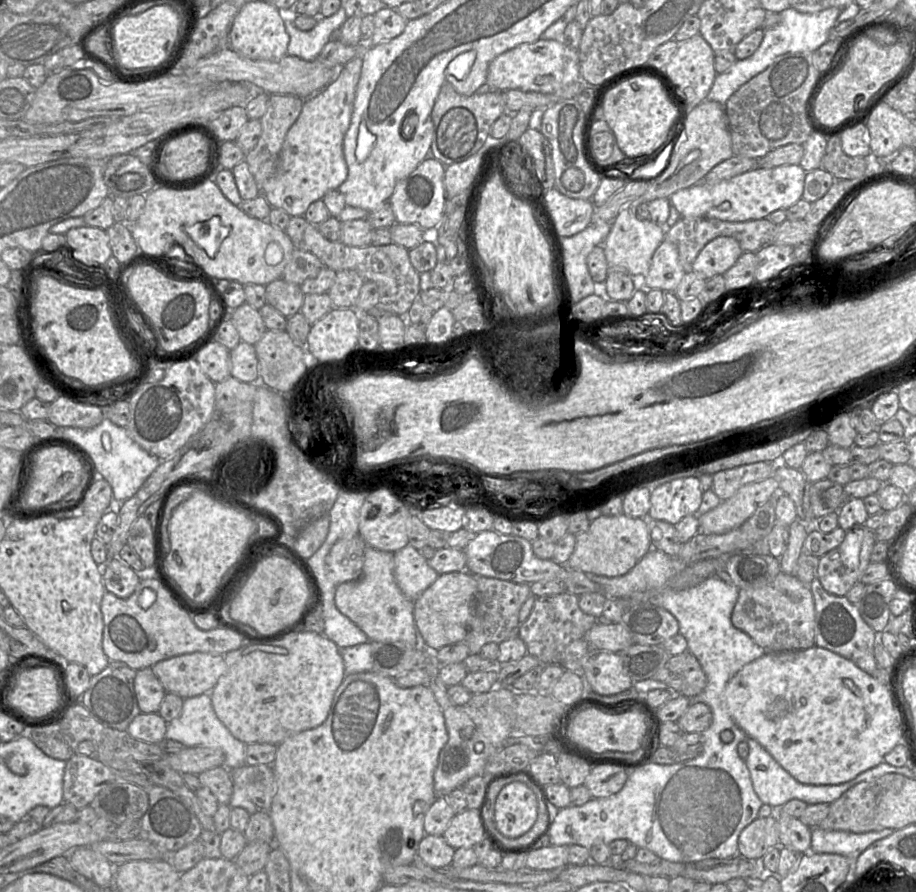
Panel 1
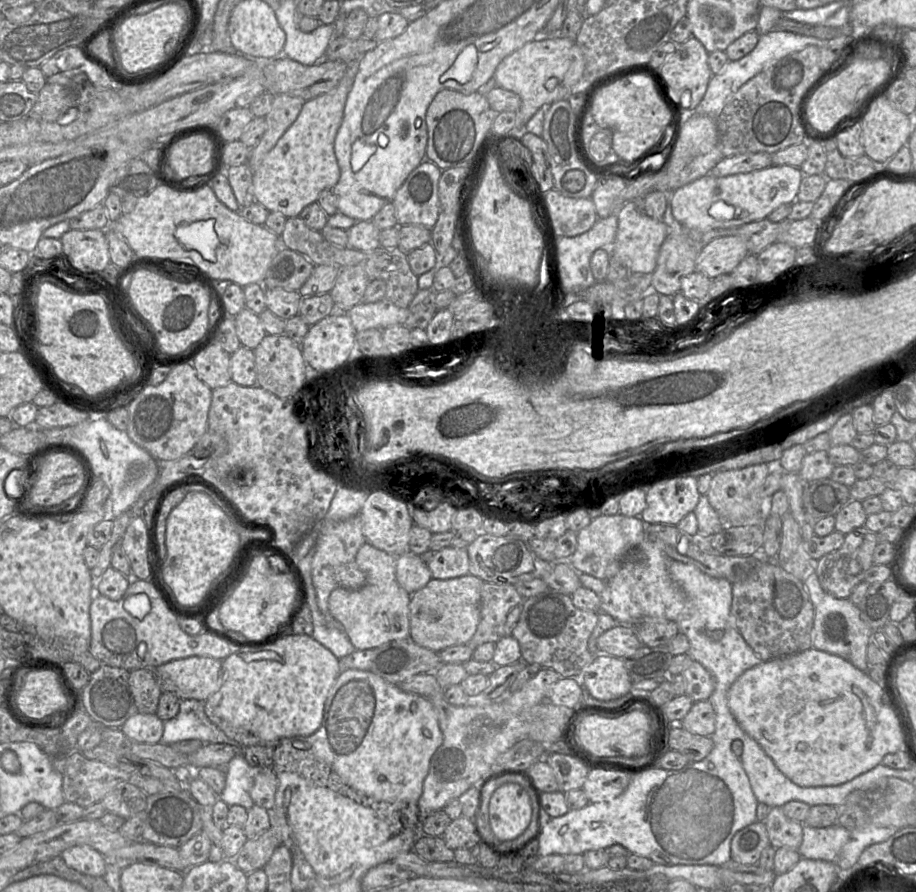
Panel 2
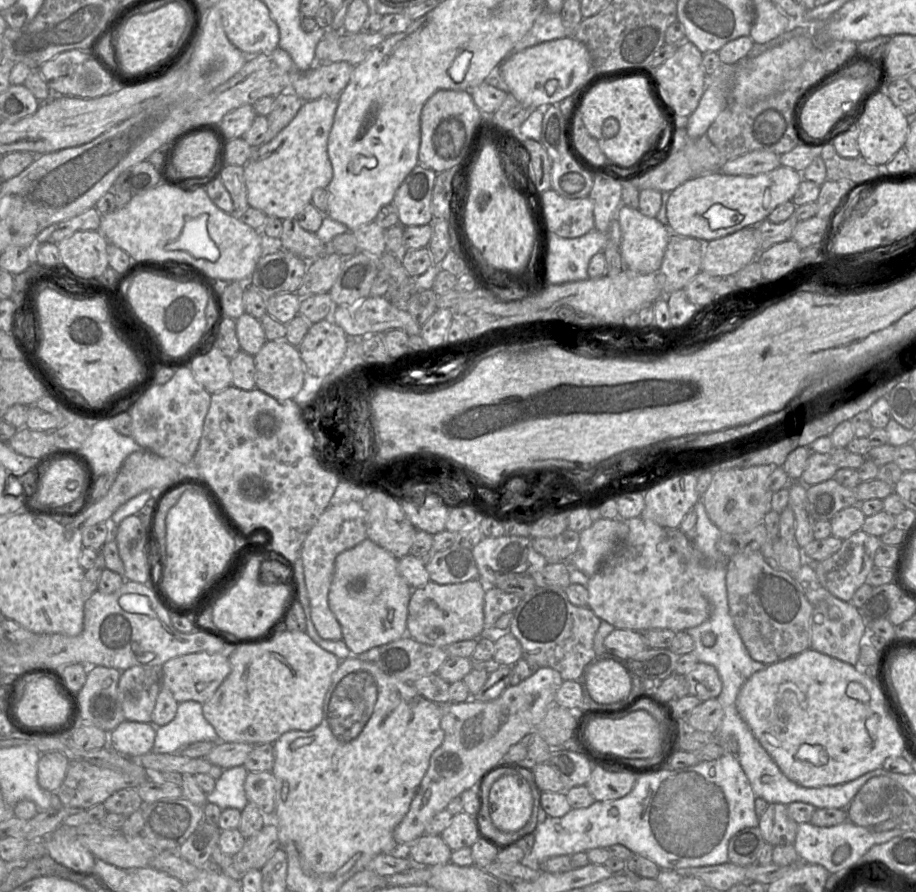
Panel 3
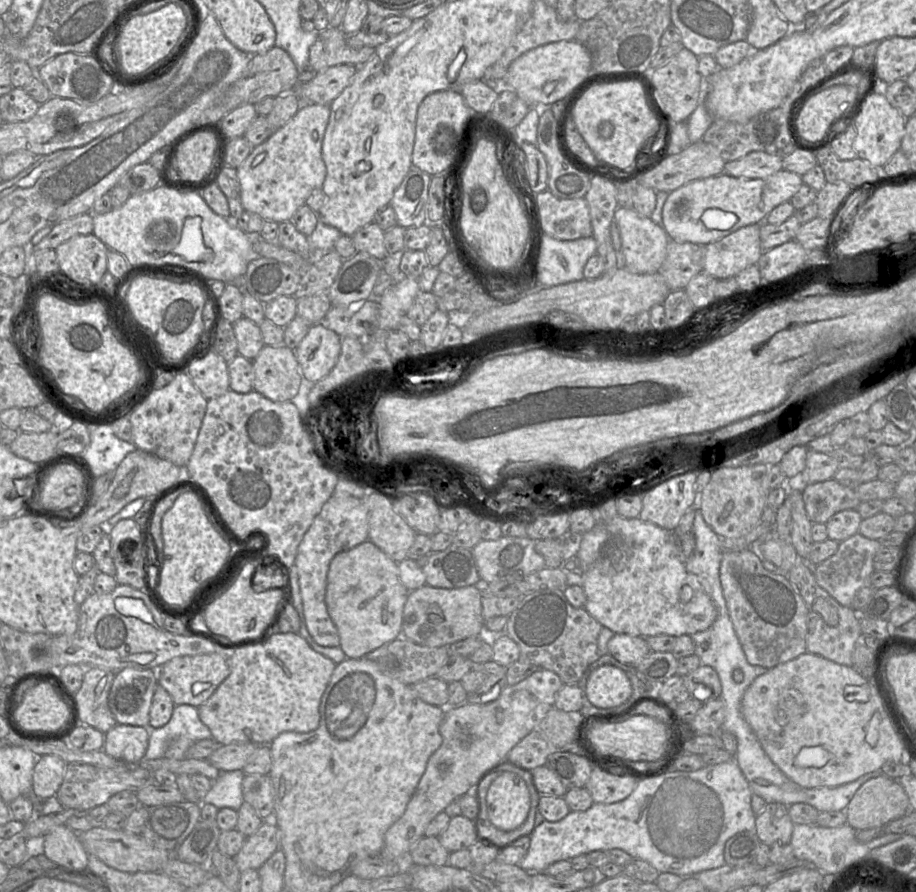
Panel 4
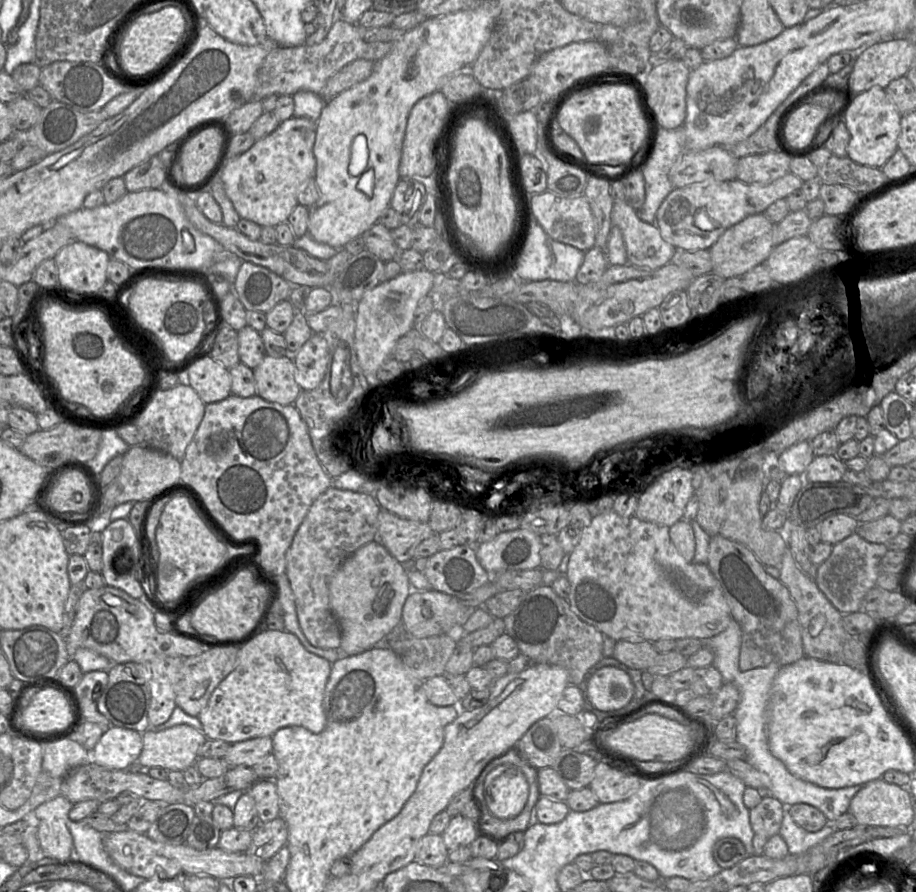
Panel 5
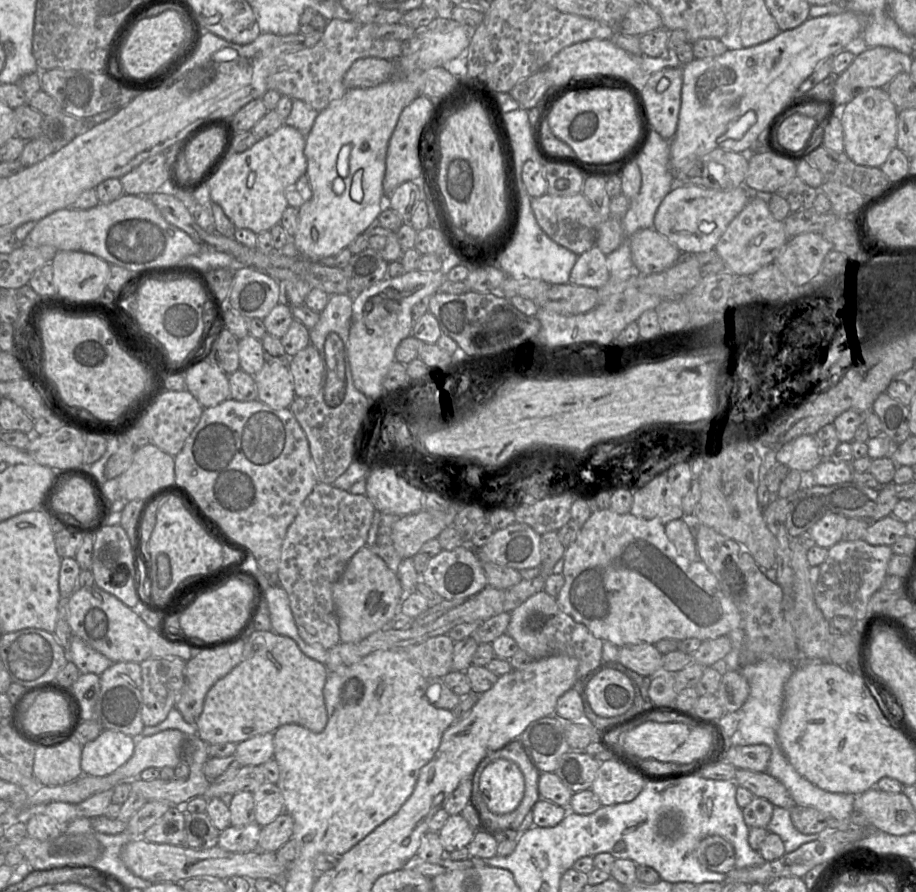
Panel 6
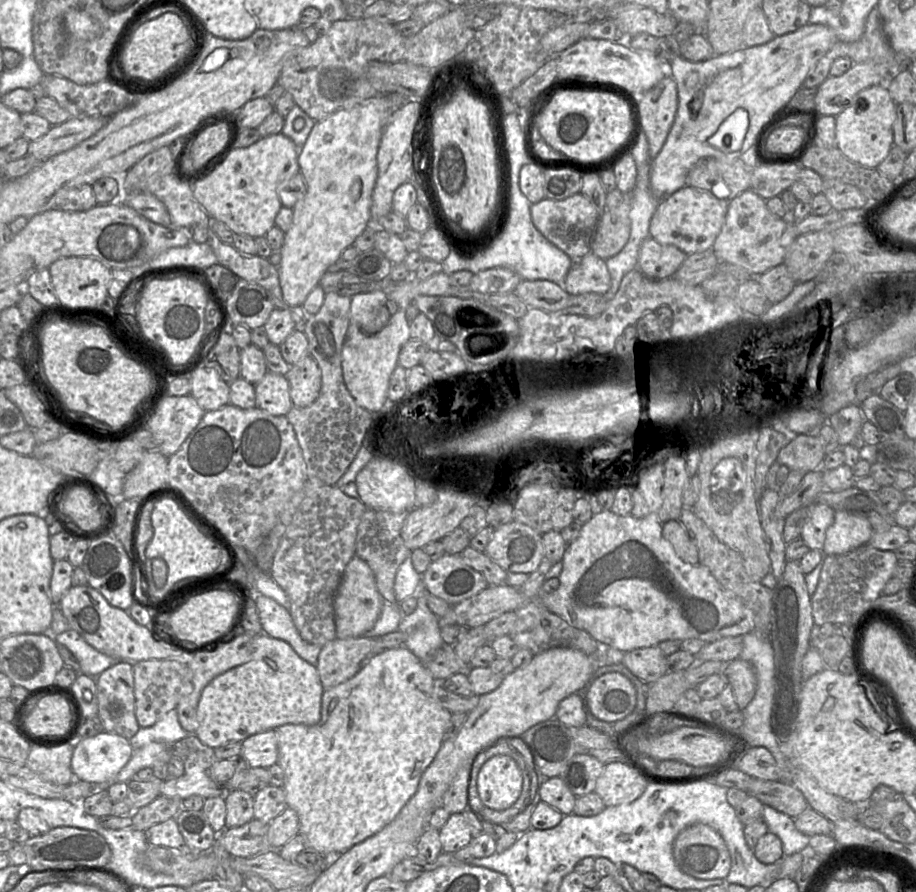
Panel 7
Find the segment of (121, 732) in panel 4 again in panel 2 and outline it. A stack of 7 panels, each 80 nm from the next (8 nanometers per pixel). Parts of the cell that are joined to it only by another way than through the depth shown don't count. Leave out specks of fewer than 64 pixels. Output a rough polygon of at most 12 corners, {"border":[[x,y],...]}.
{"border":[[135,713],[122,726],[130,739],[157,744],[164,722]]}

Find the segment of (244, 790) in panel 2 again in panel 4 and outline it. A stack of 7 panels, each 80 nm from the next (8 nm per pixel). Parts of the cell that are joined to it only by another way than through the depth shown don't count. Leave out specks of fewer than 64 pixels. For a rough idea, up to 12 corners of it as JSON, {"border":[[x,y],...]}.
{"border":[[243,770],[221,772],[201,803],[238,811]]}

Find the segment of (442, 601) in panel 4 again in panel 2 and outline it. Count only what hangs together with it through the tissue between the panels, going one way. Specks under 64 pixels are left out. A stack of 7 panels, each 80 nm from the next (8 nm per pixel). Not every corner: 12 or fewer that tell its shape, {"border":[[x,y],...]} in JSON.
{"border":[[431,578],[411,594],[411,640],[468,643],[482,579]]}

